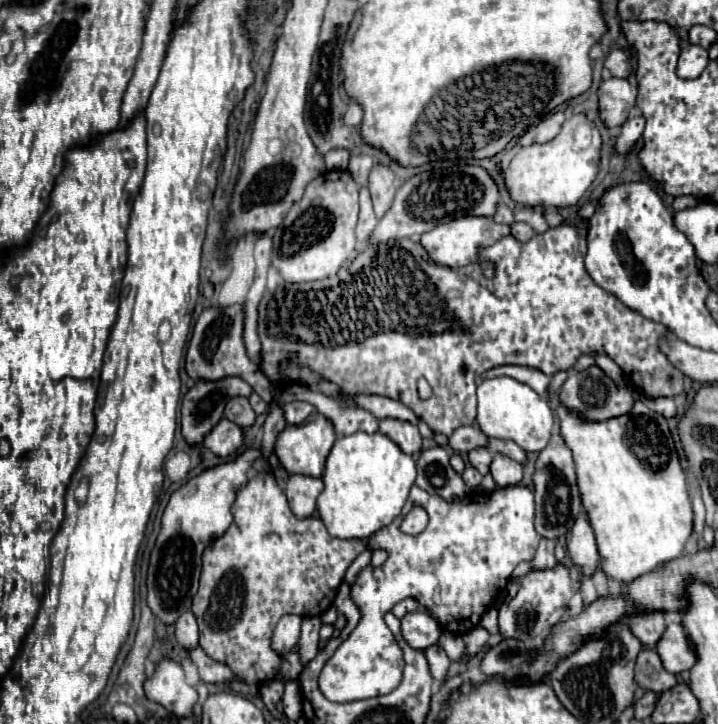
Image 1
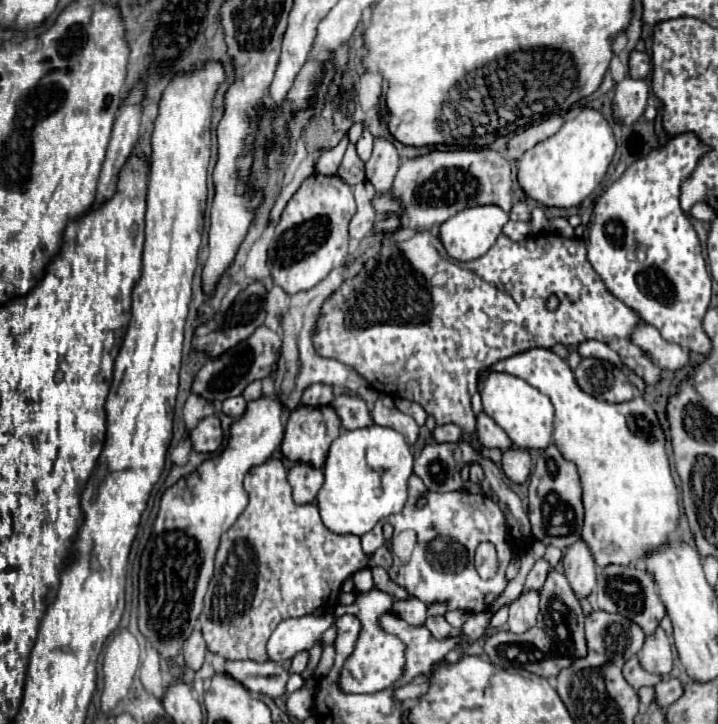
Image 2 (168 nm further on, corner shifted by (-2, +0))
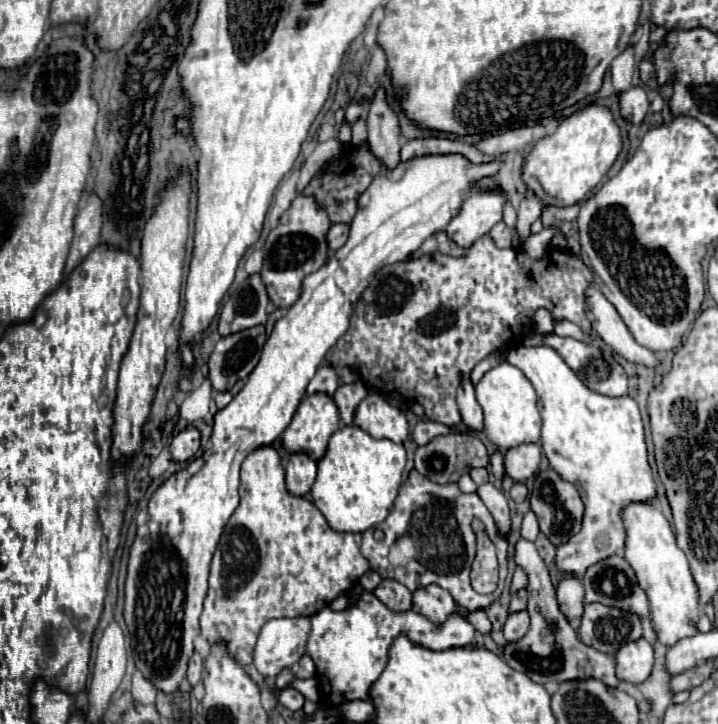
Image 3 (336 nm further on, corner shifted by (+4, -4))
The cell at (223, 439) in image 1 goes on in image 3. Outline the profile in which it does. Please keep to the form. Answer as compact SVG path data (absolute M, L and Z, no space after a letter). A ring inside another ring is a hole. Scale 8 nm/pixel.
M188 426L186 430L182 430L180 434L174 436L172 444L170 444L170 452L172 458L176 462L186 462L190 460L198 450L200 450L200 432L194 426Z

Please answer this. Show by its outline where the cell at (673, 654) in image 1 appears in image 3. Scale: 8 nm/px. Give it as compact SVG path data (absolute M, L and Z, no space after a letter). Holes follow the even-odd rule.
M640 638L620 648L614 660L616 660L616 674L620 680L640 684L652 674L654 648L646 638Z

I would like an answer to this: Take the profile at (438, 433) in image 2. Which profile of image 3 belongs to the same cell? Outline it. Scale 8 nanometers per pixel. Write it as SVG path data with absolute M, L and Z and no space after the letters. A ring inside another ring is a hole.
M420 420L412 434L414 434L414 442L418 446L424 446L424 444L432 442L432 438L438 438L440 434L448 434L448 432L450 432L450 428L446 428L444 424L430 422L430 420Z

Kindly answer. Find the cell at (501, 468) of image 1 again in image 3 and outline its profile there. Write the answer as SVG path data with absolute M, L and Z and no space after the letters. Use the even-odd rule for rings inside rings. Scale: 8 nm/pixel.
M520 444L504 454L504 472L514 482L526 482L540 464L540 444Z

